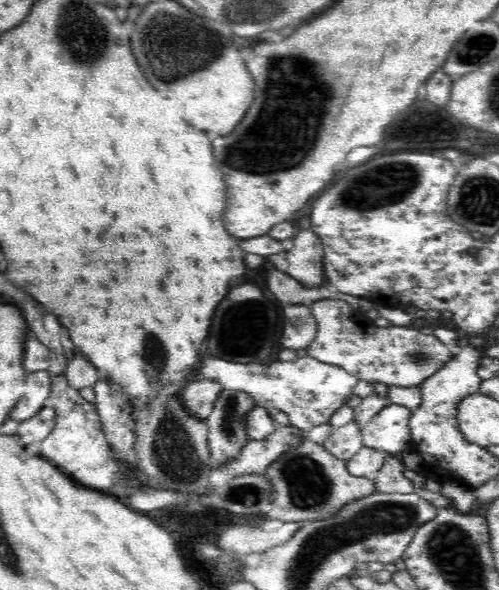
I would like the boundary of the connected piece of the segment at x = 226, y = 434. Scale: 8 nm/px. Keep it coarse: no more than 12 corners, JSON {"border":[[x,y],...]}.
{"border":[[223,389],[205,419],[213,468],[251,440],[245,417],[255,406]]}

